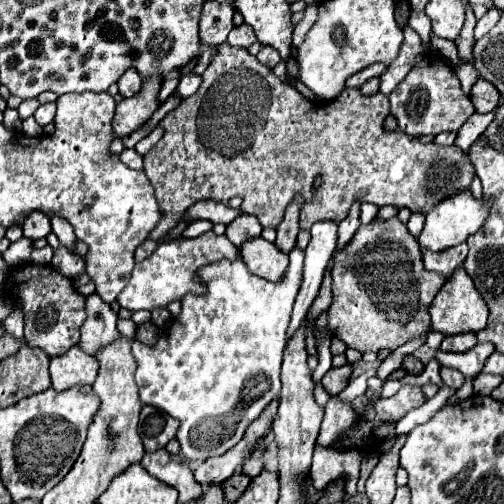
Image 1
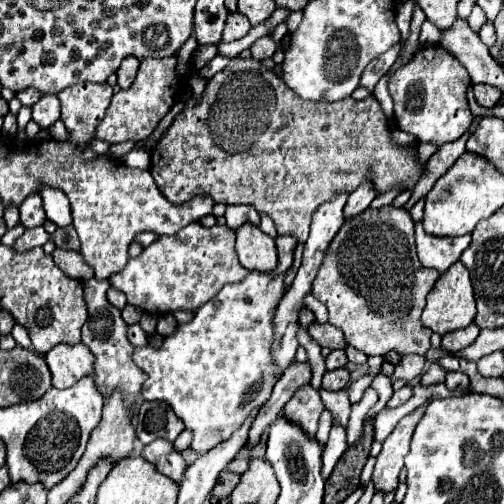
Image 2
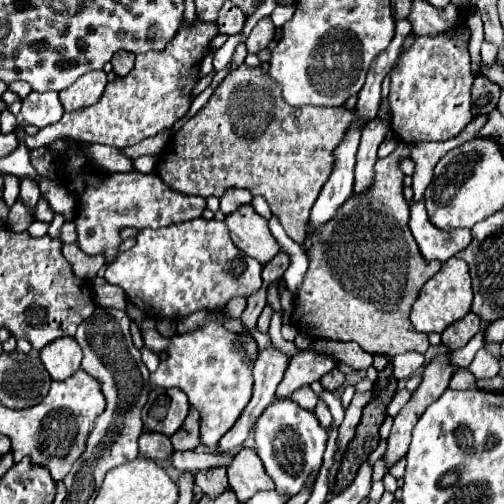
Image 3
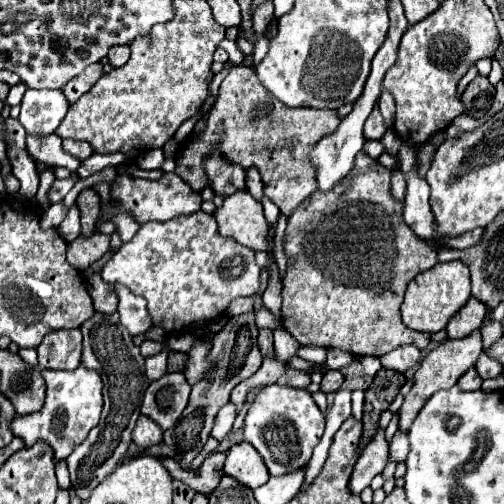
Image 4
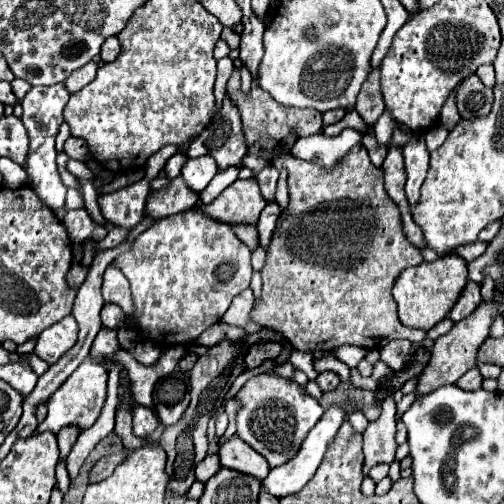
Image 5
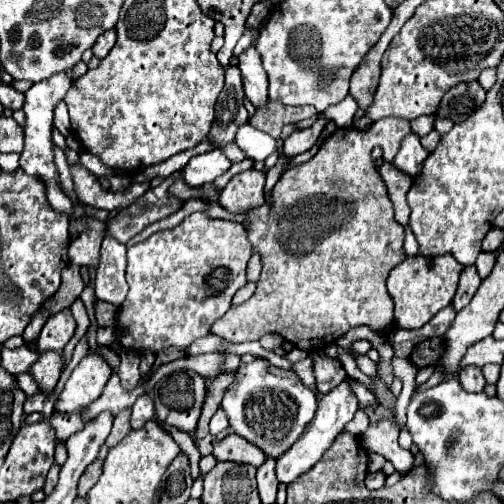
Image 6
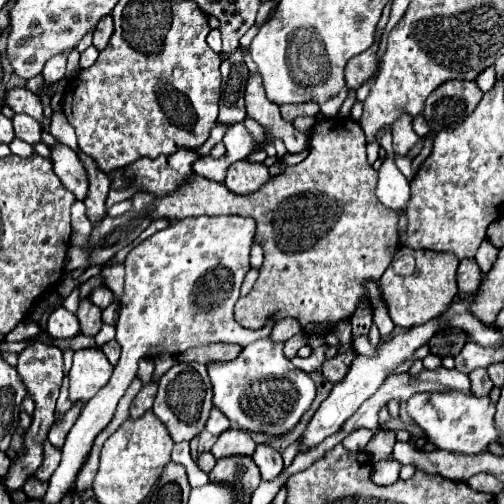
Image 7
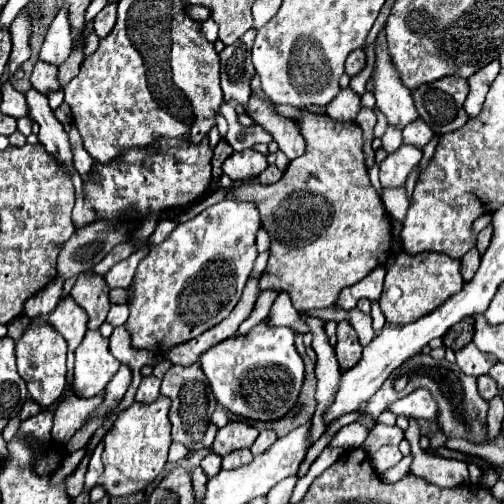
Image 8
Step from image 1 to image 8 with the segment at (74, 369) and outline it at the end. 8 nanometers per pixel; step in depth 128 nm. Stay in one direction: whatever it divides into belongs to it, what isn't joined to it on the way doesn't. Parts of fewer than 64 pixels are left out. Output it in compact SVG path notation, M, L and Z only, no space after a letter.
M66 296L58 302L58 306L50 312L48 322L66 338L68 352L70 352L70 346L78 346L82 342L88 330L88 316L72 300L72 296Z

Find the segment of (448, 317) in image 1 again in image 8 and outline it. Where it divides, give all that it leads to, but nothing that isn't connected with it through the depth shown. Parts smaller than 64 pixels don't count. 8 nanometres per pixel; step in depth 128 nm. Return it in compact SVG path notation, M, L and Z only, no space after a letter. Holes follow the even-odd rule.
M398 252L394 264L386 270L384 292L380 296L380 308L388 324L404 326L436 310L452 294L456 294L462 288L462 284L464 280L460 276L460 260L452 260L450 256L438 254L438 252L424 252L418 256L408 256L404 252ZM388 290L396 290L398 294L388 296Z

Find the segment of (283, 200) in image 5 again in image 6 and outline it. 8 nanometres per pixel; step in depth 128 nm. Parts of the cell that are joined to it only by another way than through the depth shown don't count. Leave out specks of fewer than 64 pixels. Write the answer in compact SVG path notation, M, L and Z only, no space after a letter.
M322 114L320 118L314 122L312 128L306 128L306 130L298 130L296 134L290 134L286 140L284 140L284 154L286 156L296 156L296 154L302 154L306 150L310 150L314 146L314 142L318 140L322 128L326 126Z

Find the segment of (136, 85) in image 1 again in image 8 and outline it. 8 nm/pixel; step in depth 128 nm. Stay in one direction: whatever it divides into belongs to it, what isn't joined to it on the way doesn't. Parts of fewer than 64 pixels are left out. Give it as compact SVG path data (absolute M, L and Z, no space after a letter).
M110 2L110 4L94 18L94 32L96 32L100 38L104 38L104 36L110 34L110 30L114 28L114 24L116 24L116 4Z

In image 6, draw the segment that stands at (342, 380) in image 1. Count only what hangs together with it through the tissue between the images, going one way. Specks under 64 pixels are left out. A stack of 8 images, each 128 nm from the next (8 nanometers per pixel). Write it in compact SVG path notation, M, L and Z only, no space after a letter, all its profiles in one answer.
M316 354L314 356L314 376L316 376L316 386L322 394L330 392L332 388L336 388L338 384L342 384L342 380L346 378L346 370L342 368L342 364L334 358L320 358Z

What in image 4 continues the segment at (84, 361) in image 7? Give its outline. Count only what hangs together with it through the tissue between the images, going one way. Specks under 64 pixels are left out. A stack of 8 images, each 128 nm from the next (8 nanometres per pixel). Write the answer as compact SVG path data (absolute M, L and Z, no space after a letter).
M78 366L76 370L42 370L46 380L46 402L40 412L28 416L16 416L12 420L12 432L32 446L38 440L46 440L54 448L54 460L62 460L72 454L72 448L84 442L88 432L100 422L102 412L102 376L96 370Z

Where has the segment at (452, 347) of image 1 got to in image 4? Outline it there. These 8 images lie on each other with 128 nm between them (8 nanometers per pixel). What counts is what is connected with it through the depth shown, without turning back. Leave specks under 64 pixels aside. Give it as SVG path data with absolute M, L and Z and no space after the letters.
M470 298L446 326L448 338L464 338L472 330L480 328L486 314L486 306L478 298Z

